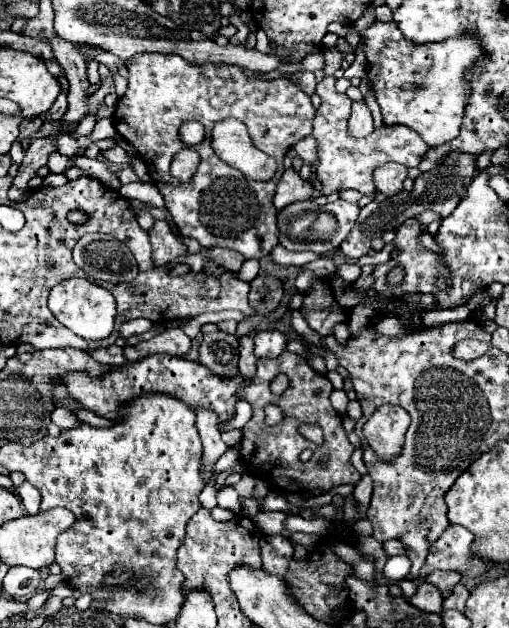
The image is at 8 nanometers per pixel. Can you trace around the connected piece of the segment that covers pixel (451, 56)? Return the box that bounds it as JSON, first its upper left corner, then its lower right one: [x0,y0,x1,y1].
[364,20,484,146]

